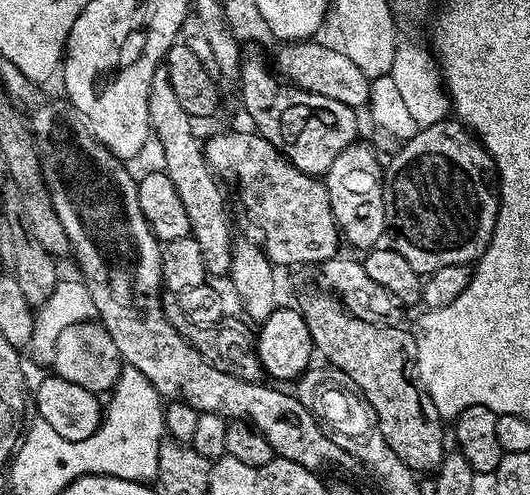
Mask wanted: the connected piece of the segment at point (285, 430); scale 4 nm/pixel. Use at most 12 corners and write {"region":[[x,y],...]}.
{"region":[[68,102],[29,125],[96,318],[162,400],[354,466],[285,391],[203,361],[161,304],[128,166]]}

